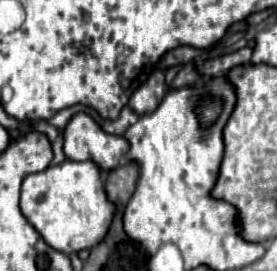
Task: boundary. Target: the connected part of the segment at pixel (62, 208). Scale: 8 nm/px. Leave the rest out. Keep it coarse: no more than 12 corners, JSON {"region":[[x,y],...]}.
{"region":[[94,161],[32,173],[20,207],[66,255],[98,245],[114,217]]}

